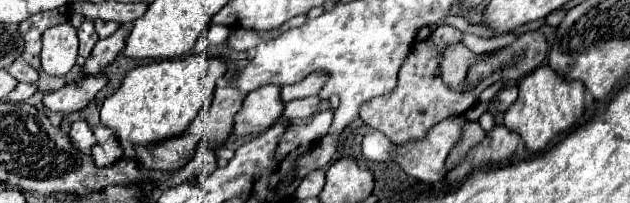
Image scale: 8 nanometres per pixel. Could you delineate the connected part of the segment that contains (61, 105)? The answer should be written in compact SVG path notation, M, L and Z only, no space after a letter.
M98 73L98 75L86 75L86 77L78 77L72 83L66 83L64 87L56 89L56 91L48 91L42 97L42 103L46 109L56 111L56 113L72 113L72 111L80 111L84 109L94 95L106 85L106 75Z

